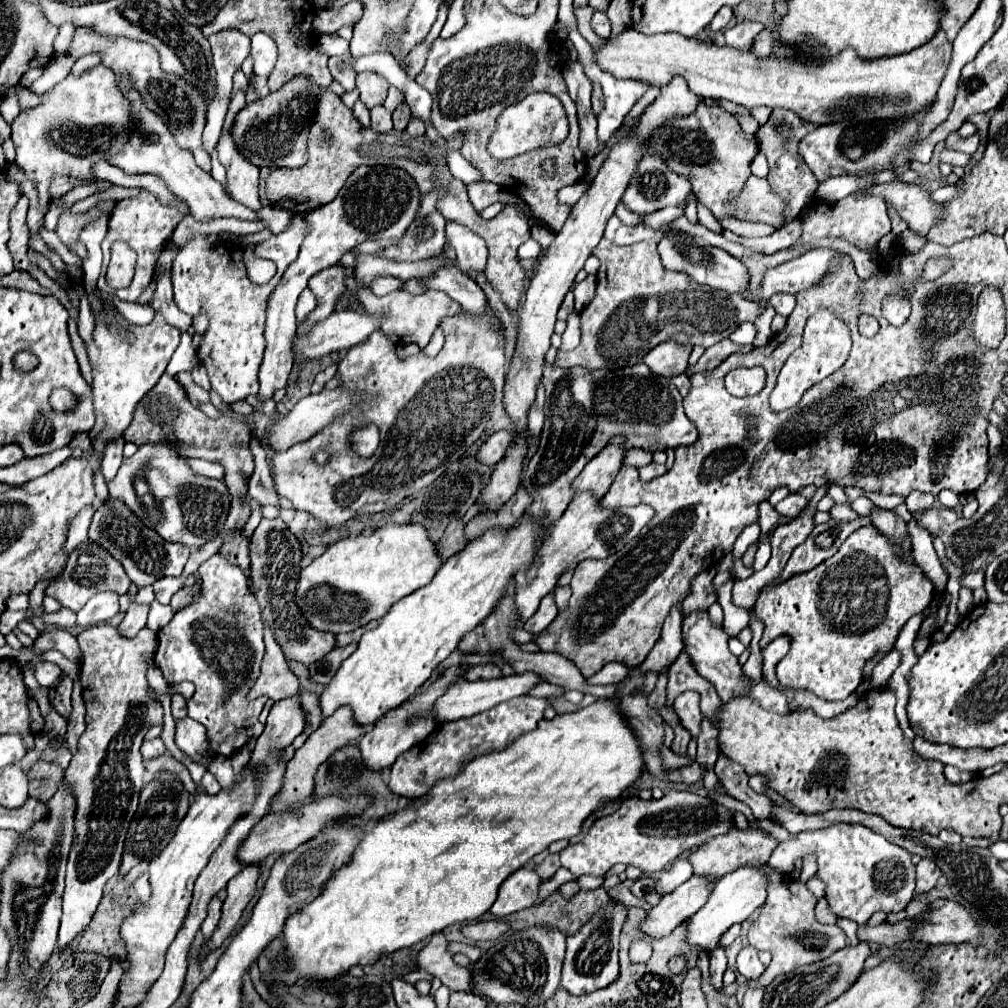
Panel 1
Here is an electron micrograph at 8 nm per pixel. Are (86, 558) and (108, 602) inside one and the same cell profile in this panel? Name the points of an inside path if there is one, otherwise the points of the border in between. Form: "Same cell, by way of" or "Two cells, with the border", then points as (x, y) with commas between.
Two cells, with the border (76, 614), (87, 604), (87, 601), (89, 601), (91, 597), (94, 597), (99, 593), (105, 591), (112, 591), (118, 593), (120, 596)

